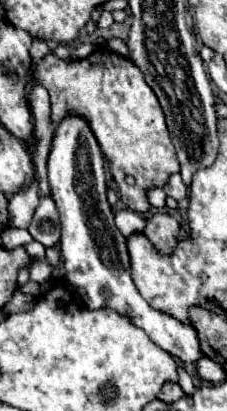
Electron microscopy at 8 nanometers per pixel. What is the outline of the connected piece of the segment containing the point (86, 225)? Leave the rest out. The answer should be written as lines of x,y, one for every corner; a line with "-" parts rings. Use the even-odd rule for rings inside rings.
66,116
52,138
48,156
48,182
52,198
62,218
62,258
64,258
64,280
70,290
88,308
112,308
140,326
154,344
168,354
180,358
184,364
200,360
200,340
192,326
178,322
176,318
154,310
136,290
130,278
130,258
126,250
126,238
114,226
114,212
106,200
106,174
104,154
98,140
82,116

